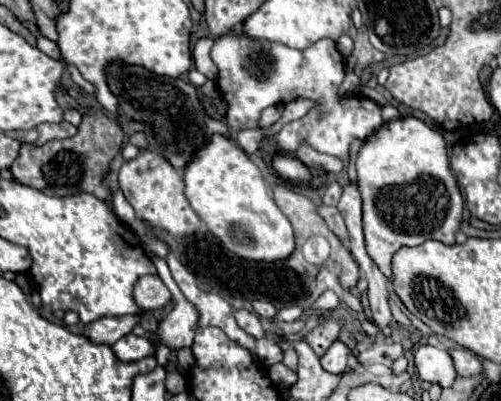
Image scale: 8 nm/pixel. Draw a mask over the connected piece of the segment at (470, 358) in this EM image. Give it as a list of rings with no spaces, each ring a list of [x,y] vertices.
[[[455,349],[451,351],[451,357],[453,357],[453,363],[455,363],[455,369],[461,377],[473,377],[473,375],[479,375],[483,371],[483,365],[481,365],[481,359],[471,353],[469,349]]]

